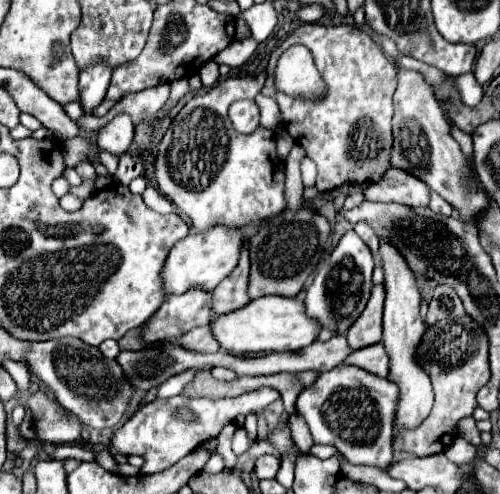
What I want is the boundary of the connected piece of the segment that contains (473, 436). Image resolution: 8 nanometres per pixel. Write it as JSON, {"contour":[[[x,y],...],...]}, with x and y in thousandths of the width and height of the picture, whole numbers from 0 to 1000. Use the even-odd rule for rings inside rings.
{"contour":[[[944,842],[924,846],[924,850],[916,854],[916,862],[912,862],[912,874],[916,874],[924,887],[932,887],[940,899],[948,899],[948,903],[960,899],[960,874],[956,874],[952,850],[948,850]]]}

